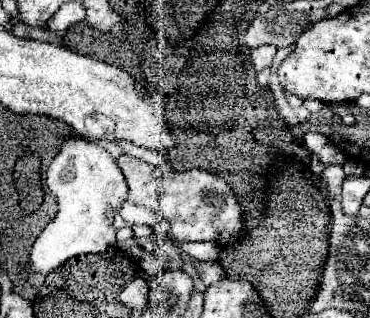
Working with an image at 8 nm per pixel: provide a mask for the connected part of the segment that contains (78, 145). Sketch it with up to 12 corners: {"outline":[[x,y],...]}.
{"outline":[[72,137],[48,167],[58,215],[30,273],[116,243],[128,185],[98,145]]}

